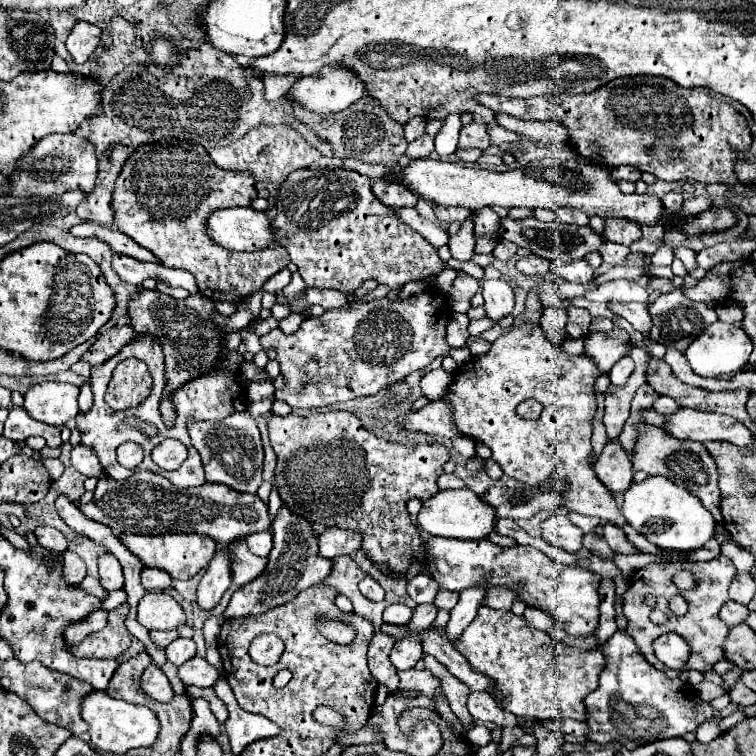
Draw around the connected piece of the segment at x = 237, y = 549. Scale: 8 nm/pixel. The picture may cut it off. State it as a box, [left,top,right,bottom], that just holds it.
[229,544,267,586]

